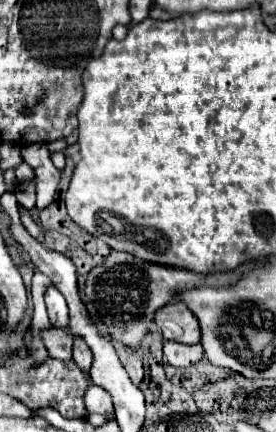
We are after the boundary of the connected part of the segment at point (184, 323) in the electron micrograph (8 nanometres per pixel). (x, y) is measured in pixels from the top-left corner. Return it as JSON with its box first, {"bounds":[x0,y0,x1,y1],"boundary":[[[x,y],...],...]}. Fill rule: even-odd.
{"bounds":[155,303,199,343],"boundary":[[[167,303],[159,311],[155,311],[155,325],[163,333],[165,339],[177,343],[199,343],[199,321],[191,311],[181,303]]]}

